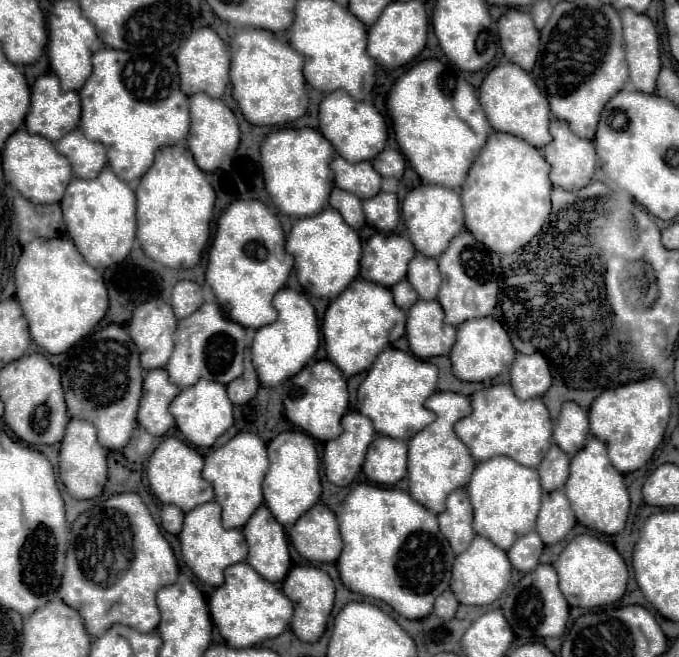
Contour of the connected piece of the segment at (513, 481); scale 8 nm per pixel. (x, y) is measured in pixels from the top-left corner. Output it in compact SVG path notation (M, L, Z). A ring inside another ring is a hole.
M495 456L491 460L479 462L467 484L467 494L475 512L475 532L483 538L489 538L499 548L507 550L519 536L535 530L535 520L543 494L535 468L521 466L509 456Z

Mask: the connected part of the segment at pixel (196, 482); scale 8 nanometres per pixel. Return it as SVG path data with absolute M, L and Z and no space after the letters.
M165 438L147 464L147 480L151 492L164 504L175 504L183 512L189 512L191 508L215 501L214 489L207 480L203 480L202 470L206 455L201 455L191 444L179 440L179 438Z

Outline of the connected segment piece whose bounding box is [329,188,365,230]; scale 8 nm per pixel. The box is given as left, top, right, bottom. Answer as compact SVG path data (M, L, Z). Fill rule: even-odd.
M333 188L331 196L329 196L329 204L341 212L343 220L347 224L351 224L355 230L361 230L365 224L365 214L361 208L361 200L351 194L351 192L343 192L341 188ZM361 226L361 228L359 228Z

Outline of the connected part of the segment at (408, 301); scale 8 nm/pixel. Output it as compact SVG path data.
M401 280L399 284L395 284L395 288L391 288L391 292L393 292L393 296L395 296L395 304L397 304L403 312L407 312L407 310L419 300L417 292L411 288L411 284L409 284L407 280Z

